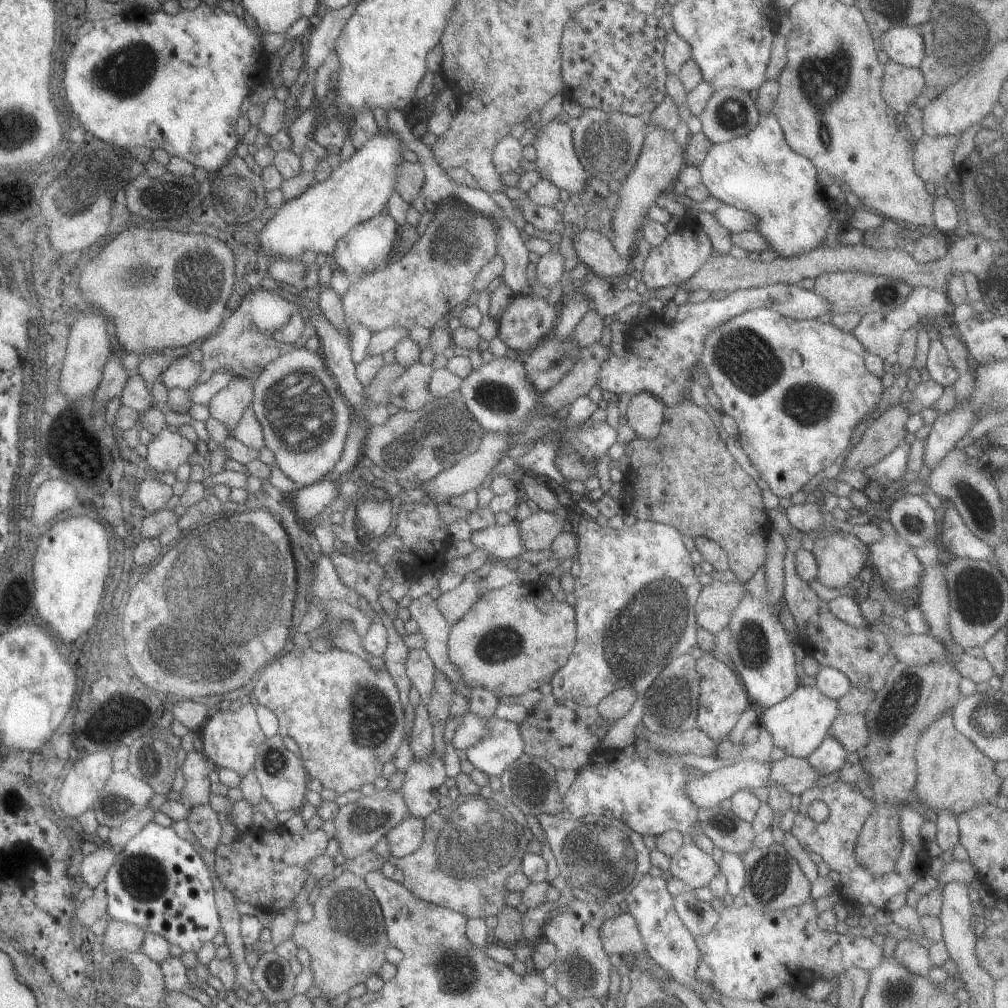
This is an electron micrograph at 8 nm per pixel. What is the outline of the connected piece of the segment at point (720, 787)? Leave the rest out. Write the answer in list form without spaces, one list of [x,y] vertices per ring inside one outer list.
[[[756,760],[735,761],[730,765],[701,774],[699,779],[683,783],[682,793],[700,808],[717,807],[719,802],[743,788],[766,787],[770,763]]]

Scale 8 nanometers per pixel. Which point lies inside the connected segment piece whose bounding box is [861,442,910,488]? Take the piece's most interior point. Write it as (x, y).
(892, 466)

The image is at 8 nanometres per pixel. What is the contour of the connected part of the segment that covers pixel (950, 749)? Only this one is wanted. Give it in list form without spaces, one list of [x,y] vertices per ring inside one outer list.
[[[951,709],[946,710],[919,733],[914,746],[916,779],[913,790],[917,802],[936,814],[947,811],[957,816],[972,806],[987,803],[991,796],[999,796],[1002,779],[993,771],[994,761],[981,754],[970,740],[955,730],[951,713]]]

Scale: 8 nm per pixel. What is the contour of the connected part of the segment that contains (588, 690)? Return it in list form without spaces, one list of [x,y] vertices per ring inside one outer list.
[[[581,519],[577,525],[576,554],[575,560],[579,563],[579,574],[574,578],[572,594],[575,598],[573,610],[575,613],[574,621],[576,626],[575,642],[572,653],[569,654],[565,664],[558,668],[550,678],[551,694],[557,699],[572,700],[577,705],[590,707],[596,705],[604,696],[612,693],[615,689],[629,687],[638,695],[643,694],[669,660],[673,660],[679,655],[690,652],[696,644],[696,620],[694,618],[694,602],[701,589],[697,574],[693,572],[693,562],[691,553],[685,549],[681,534],[672,526],[664,525],[655,521],[636,520],[633,525],[623,525],[619,529],[612,529],[608,525],[599,526],[593,519]]]

